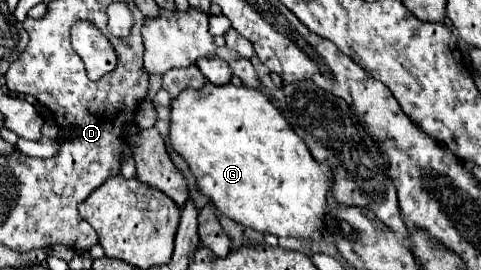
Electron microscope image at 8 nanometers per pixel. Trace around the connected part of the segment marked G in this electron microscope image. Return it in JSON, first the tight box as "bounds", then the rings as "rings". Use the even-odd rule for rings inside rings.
{"bounds":[171,83,333,241],"rings":[[[205,83],[201,91],[195,91],[195,89],[187,89],[185,93],[181,93],[181,97],[177,97],[173,103],[171,103],[171,145],[175,147],[175,151],[179,151],[185,161],[189,163],[191,167],[191,173],[195,175],[197,179],[197,185],[199,189],[211,197],[211,203],[219,209],[221,215],[245,225],[245,227],[251,227],[259,233],[271,233],[275,237],[297,237],[297,239],[309,239],[309,241],[321,241],[323,239],[323,231],[325,231],[325,215],[327,215],[327,209],[329,209],[329,203],[327,203],[327,197],[331,195],[331,187],[333,187],[333,173],[329,173],[331,169],[327,165],[321,165],[313,159],[311,151],[307,149],[305,141],[291,129],[291,125],[287,123],[287,119],[283,117],[283,113],[259,91],[259,89],[251,89],[251,87],[235,87],[235,85],[225,85],[225,87],[219,87],[219,85],[213,85],[213,83]]]}

